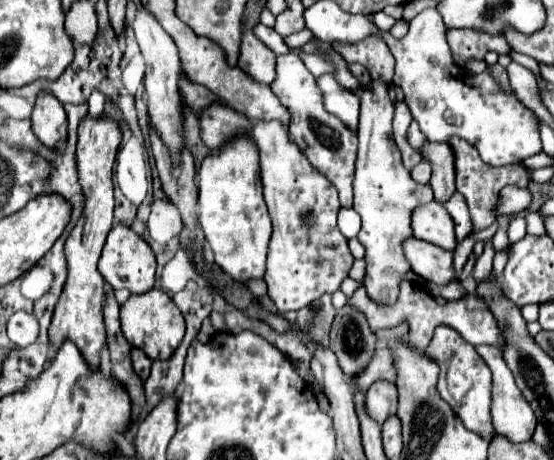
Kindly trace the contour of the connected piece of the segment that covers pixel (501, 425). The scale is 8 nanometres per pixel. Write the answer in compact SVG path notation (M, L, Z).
M487 346L477 348L477 352L493 372L493 406L491 406L491 414L493 414L495 430L501 436L505 436L507 440L511 440L513 444L521 444L521 442L531 440L531 432L535 430L535 414L531 412L531 406L523 400L523 394L519 392L519 388L517 388L517 384L511 376L511 370L507 368L507 364L503 360L503 354L499 350L487 348Z

